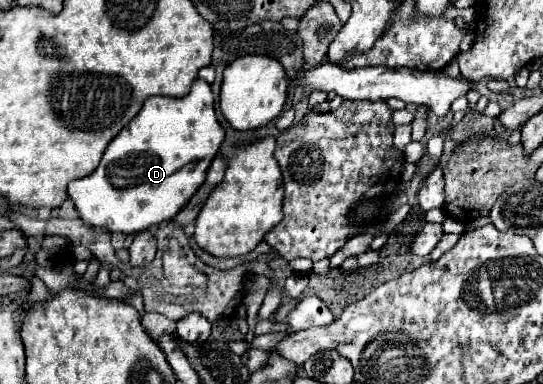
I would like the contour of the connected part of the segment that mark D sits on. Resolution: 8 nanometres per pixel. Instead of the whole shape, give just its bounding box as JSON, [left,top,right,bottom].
[69,78,225,234]

